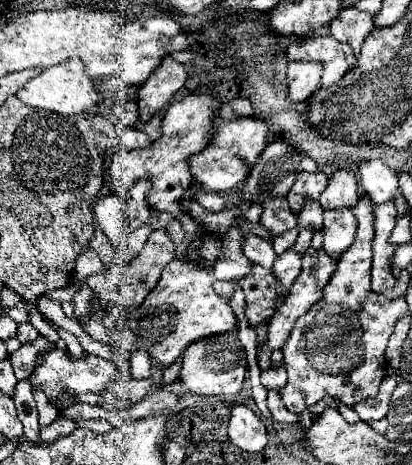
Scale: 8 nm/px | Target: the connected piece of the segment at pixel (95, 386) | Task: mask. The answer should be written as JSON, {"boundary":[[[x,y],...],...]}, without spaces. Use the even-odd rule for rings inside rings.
{"boundary":[[[51,350],[49,354],[43,356],[41,364],[35,368],[35,372],[29,376],[29,382],[35,388],[41,388],[45,392],[45,396],[49,398],[51,404],[55,404],[59,400],[61,394],[69,392],[69,394],[85,394],[85,392],[103,392],[105,386],[109,384],[109,380],[113,380],[117,376],[115,368],[109,368],[109,362],[103,358],[95,358],[95,356],[87,356],[85,360],[73,360],[69,358],[69,354],[65,350]]]}

